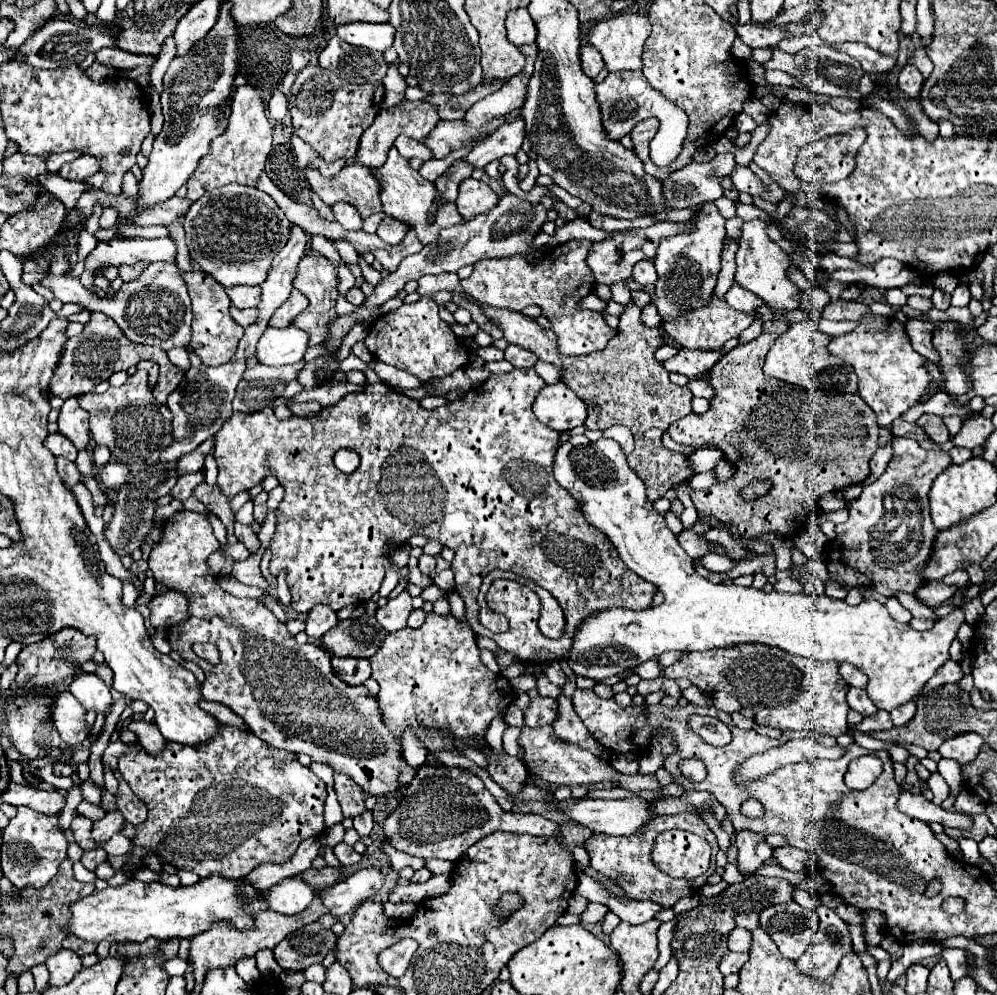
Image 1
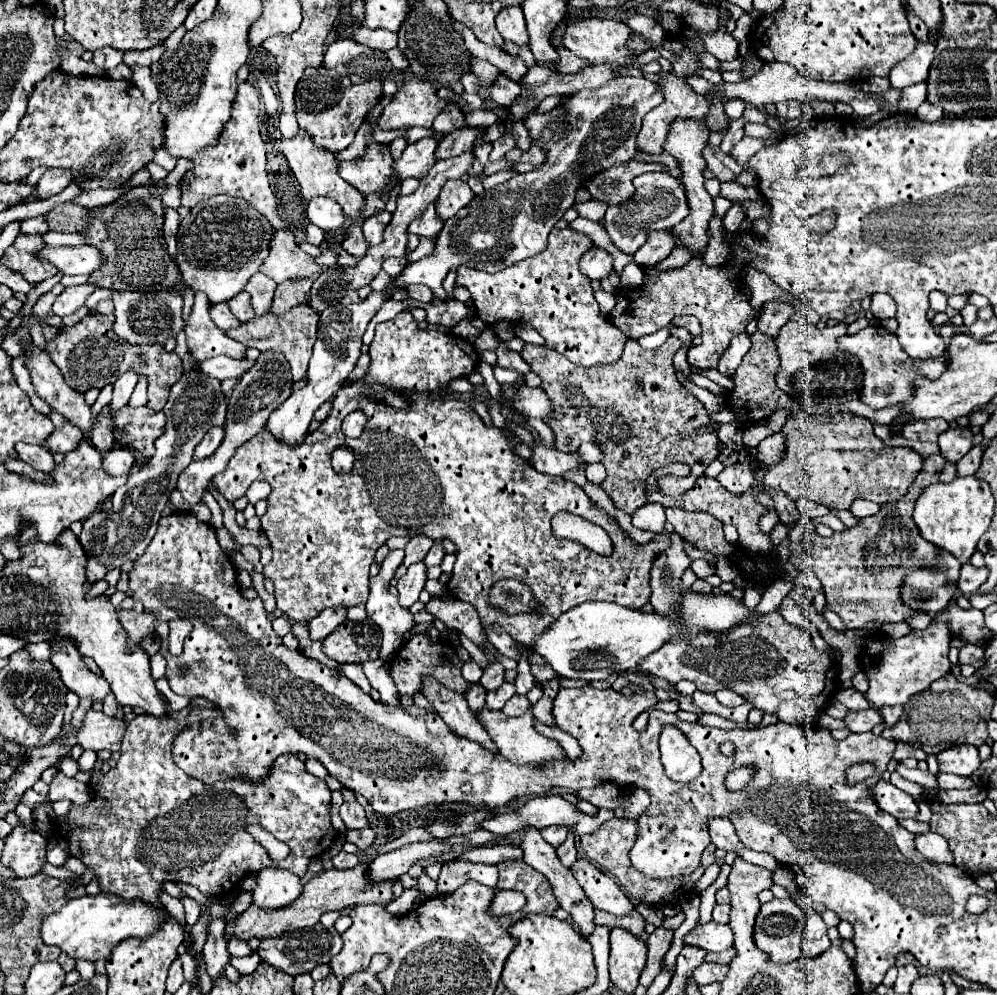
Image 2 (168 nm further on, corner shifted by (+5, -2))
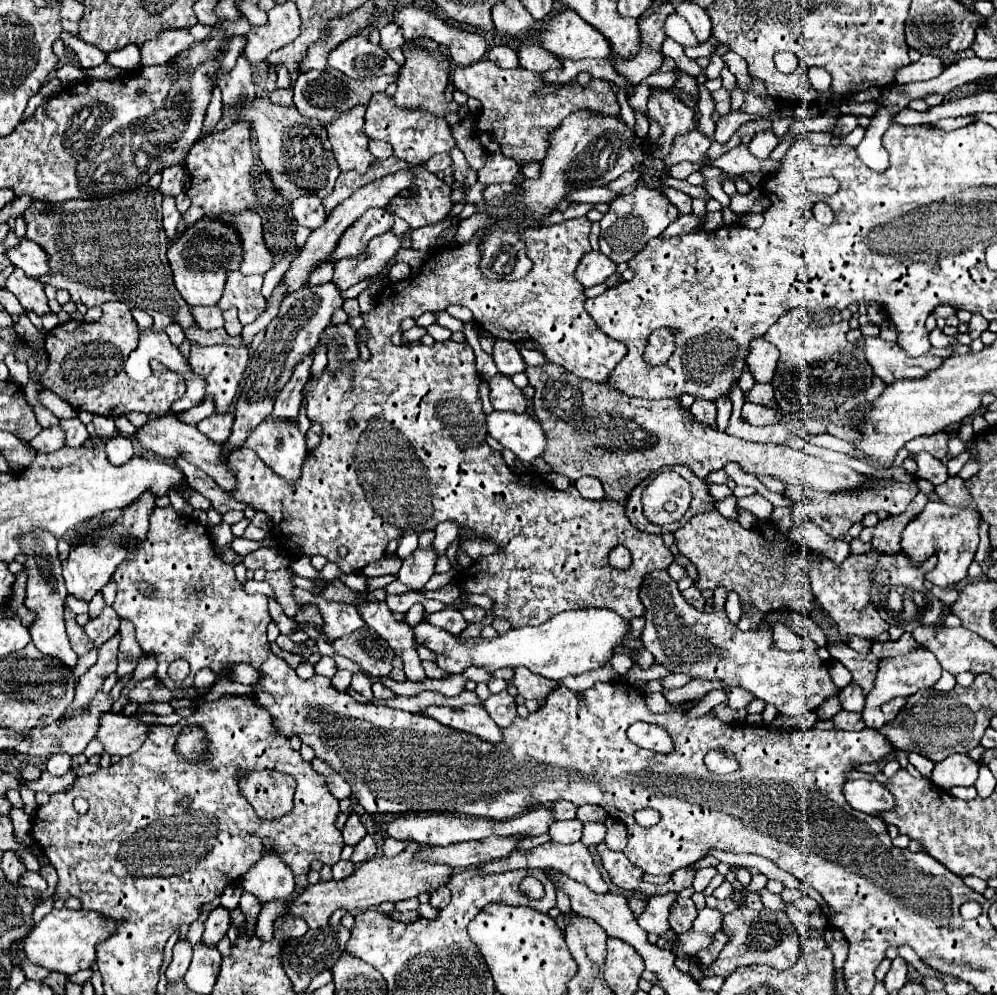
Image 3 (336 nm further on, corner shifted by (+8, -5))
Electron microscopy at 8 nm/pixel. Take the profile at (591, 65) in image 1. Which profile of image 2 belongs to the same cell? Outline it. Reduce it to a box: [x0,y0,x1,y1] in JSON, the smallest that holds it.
[558,45,592,73]

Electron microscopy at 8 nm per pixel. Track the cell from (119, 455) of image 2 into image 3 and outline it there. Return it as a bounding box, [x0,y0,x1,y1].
[105,434,133,466]

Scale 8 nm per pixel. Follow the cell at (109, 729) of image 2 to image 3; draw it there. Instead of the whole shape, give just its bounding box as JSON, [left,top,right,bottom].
[97,714,153,756]

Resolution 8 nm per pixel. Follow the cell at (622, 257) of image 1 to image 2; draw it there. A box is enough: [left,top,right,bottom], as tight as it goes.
[580,247,612,279]

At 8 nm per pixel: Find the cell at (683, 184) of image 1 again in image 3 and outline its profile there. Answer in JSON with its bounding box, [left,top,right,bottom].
[599,188,677,264]

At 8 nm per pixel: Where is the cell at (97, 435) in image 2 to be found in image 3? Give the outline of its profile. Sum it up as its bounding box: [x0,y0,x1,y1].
[93,416,117,438]

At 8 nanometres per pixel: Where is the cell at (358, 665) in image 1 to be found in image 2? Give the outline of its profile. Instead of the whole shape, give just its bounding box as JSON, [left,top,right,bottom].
[340,663,370,691]

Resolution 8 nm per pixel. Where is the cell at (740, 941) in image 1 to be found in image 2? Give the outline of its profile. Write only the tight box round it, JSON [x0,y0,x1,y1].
[684,923,734,951]

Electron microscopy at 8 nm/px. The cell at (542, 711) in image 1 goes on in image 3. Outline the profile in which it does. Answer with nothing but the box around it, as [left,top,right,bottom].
[483,690,517,728]

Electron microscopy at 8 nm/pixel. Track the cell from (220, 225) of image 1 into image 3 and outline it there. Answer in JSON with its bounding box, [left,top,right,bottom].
[167,218,241,306]

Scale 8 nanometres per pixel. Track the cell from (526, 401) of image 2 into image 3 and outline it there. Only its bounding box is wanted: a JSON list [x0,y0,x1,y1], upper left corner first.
[487,374,527,414]

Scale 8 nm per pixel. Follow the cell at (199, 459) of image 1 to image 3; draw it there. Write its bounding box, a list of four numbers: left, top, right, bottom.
[197,412,235,444]

